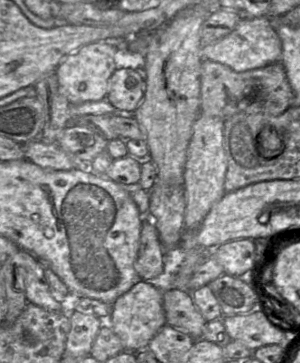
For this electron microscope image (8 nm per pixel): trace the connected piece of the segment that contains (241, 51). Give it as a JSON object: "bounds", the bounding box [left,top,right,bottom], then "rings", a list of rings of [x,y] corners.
{"bounds":[202,16,282,72],"rings":[[[268,16],[242,19],[236,28],[214,44],[202,46],[202,57],[244,72],[281,62],[282,43]]]}

